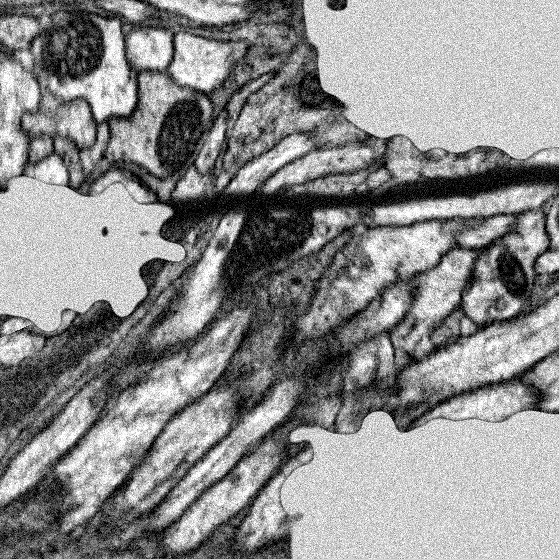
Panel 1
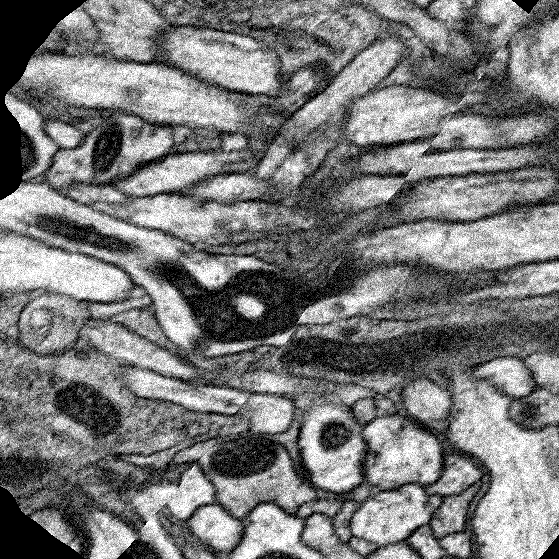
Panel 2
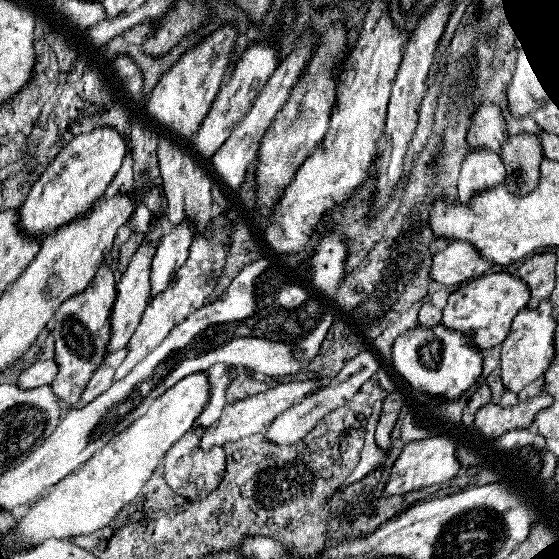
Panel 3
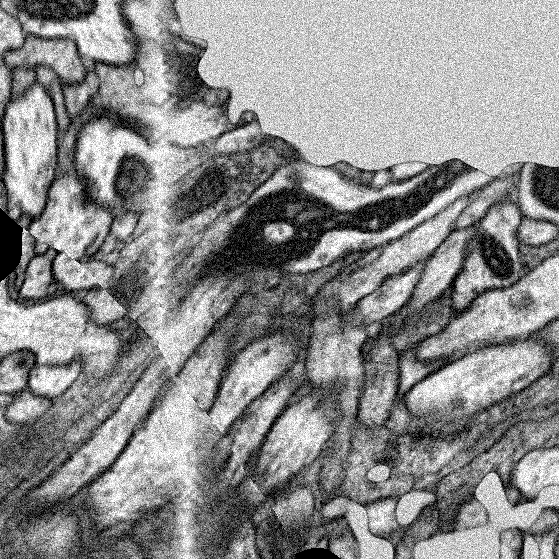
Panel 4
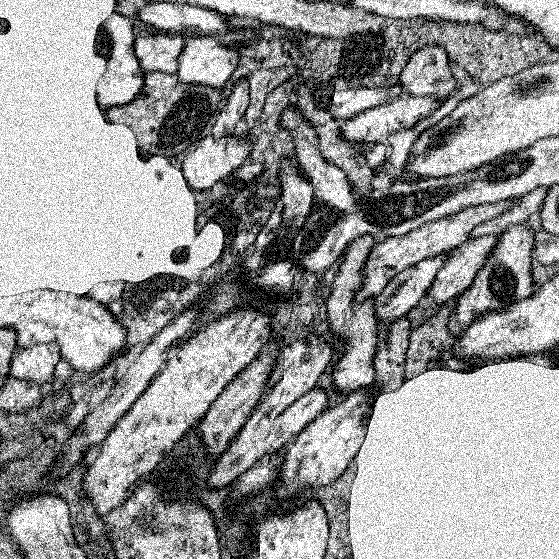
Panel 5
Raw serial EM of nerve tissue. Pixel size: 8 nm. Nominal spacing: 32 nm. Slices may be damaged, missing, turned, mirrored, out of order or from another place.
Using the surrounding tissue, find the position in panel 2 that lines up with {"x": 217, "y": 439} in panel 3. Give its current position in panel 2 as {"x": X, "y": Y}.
{"x": 81, "y": 331}

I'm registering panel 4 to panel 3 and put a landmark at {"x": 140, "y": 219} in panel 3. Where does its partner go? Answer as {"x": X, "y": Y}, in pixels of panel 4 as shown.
{"x": 404, "y": 339}

